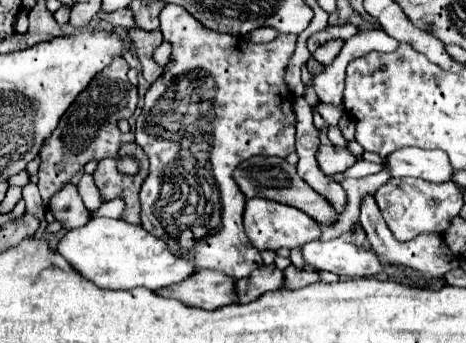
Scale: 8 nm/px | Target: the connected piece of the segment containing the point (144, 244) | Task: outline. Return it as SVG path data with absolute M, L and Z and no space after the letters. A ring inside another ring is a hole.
M92 217L84 227L66 231L66 235L56 245L56 253L66 257L80 277L92 281L100 289L146 287L156 291L194 273L194 267L172 255L164 241L146 233L140 225L132 225L122 219Z

